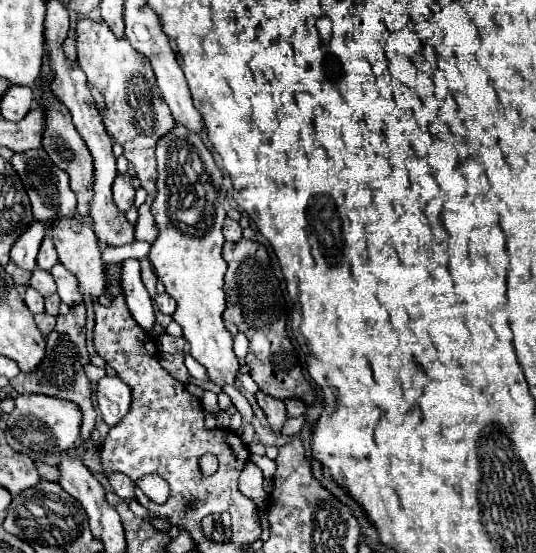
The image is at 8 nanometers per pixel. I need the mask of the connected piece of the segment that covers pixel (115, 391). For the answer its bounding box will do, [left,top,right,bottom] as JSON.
[94,376,132,426]

